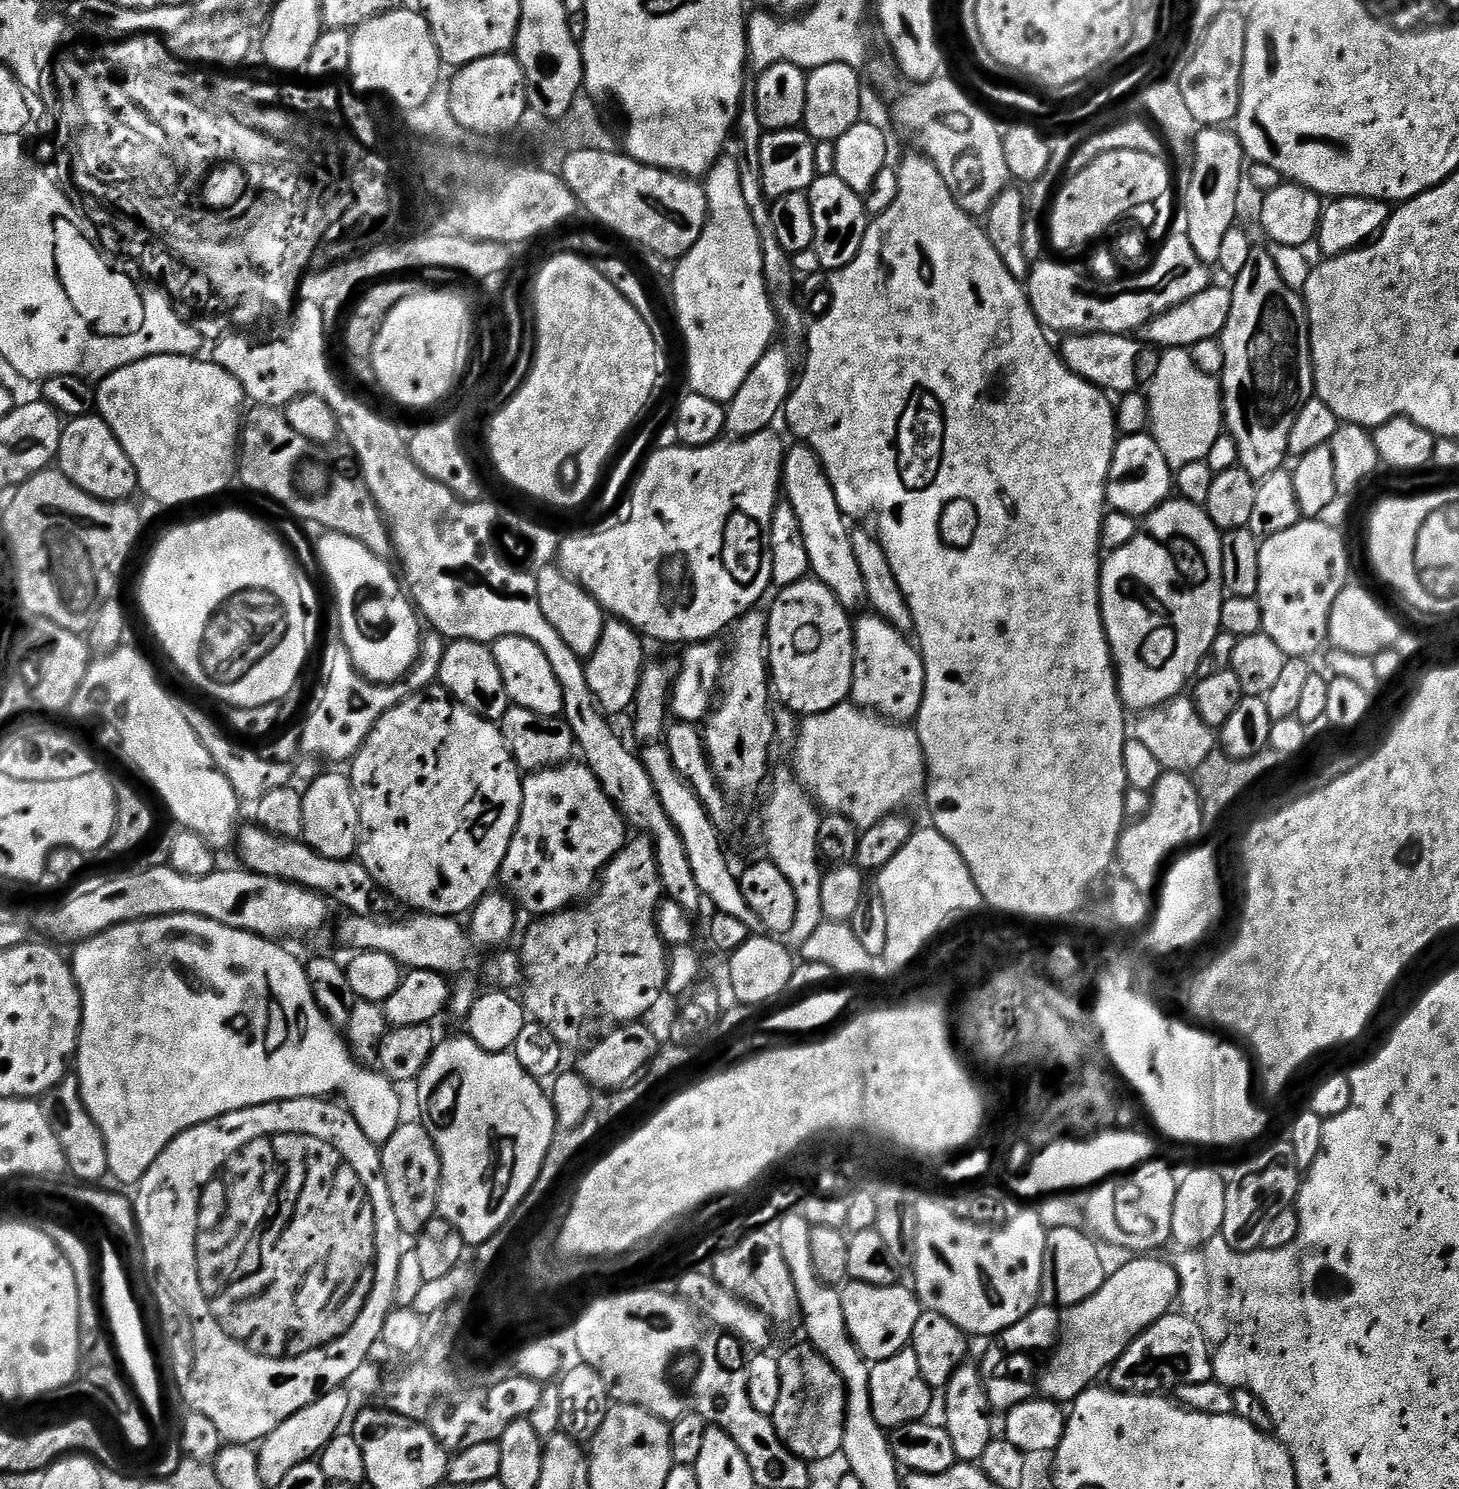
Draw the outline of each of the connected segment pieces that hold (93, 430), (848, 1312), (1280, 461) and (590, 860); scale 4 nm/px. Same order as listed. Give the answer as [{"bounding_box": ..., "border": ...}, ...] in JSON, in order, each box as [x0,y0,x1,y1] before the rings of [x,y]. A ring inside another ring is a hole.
[{"bounding_box":[55,414,137,502],"border":[[[98,414],[72,418],[65,423],[55,463],[64,477],[74,482],[74,486],[99,500],[124,502],[132,498],[132,495],[137,495],[134,466],[110,426]]]},{"bounding_box":[839,1280,922,1362],"border":[[[853,1280],[839,1289],[848,1332],[856,1344],[856,1349],[869,1362],[894,1358],[894,1354],[912,1343],[914,1325],[918,1322],[922,1305],[920,1297],[911,1287],[900,1287],[899,1283],[870,1286],[866,1282]]]},{"bounding_box":[1218,246,1314,481],"border":[[[1260,246],[1253,247],[1250,258],[1246,262],[1244,269],[1234,277],[1234,283],[1231,285],[1232,290],[1232,309],[1230,318],[1226,322],[1223,332],[1218,337],[1218,345],[1224,351],[1224,380],[1222,376],[1222,403],[1224,405],[1224,423],[1226,432],[1232,435],[1232,440],[1236,443],[1236,456],[1239,467],[1250,474],[1254,481],[1265,480],[1270,474],[1281,471],[1285,467],[1284,460],[1289,459],[1288,447],[1290,446],[1290,430],[1294,426],[1294,418],[1298,418],[1300,408],[1314,396],[1314,381],[1312,379],[1312,346],[1308,343],[1308,321],[1306,319],[1306,309],[1301,293],[1295,288],[1286,286],[1286,282],[1280,273],[1280,266],[1275,255],[1272,256],[1266,249]]]},{"bounding_box":[498,762,626,918],"border":[[[565,762],[557,764],[551,768],[542,768],[538,772],[527,773],[523,777],[522,783],[524,789],[522,790],[522,810],[518,818],[518,826],[514,830],[514,838],[510,838],[510,846],[506,850],[506,858],[500,867],[500,874],[498,877],[499,883],[504,883],[503,891],[521,909],[524,908],[528,912],[533,912],[533,917],[539,918],[541,916],[548,916],[552,912],[563,912],[566,908],[579,905],[581,902],[587,901],[591,897],[594,889],[597,887],[598,881],[608,864],[617,856],[626,843],[626,835],[624,836],[624,828],[626,829],[626,821],[620,814],[616,803],[604,793],[604,787],[598,782],[598,778],[592,773],[592,769],[588,767],[587,763],[579,762]]]}]

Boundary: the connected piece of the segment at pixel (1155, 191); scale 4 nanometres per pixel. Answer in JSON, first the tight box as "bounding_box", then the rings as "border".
{"bounding_box":[1046,150,1174,248],"border":[[[1114,150],[1110,154],[1102,154],[1082,174],[1068,176],[1068,185],[1056,196],[1056,201],[1052,204],[1052,217],[1046,220],[1046,232],[1050,237],[1050,243],[1059,245],[1062,248],[1075,246],[1085,241],[1087,236],[1098,235],[1098,230],[1104,230],[1106,225],[1115,220],[1120,212],[1124,212],[1128,206],[1134,206],[1138,202],[1146,202],[1156,198],[1164,186],[1166,186],[1166,174],[1174,174],[1170,164],[1166,162],[1164,156],[1154,154],[1142,154],[1138,150]]]}

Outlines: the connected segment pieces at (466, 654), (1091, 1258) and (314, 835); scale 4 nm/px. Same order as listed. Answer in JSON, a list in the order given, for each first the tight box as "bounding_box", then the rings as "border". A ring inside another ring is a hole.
[{"bounding_box":[438,640,510,722],"border":[[[453,640],[447,645],[444,657],[438,664],[438,684],[456,703],[466,706],[483,720],[498,722],[510,707],[506,694],[506,682],[502,682],[502,670],[498,670],[498,662],[494,662],[494,654],[487,644],[479,644],[473,640]]]},{"bounding_box":[1040,1228,1104,1309],"border":[[[1080,1228],[1049,1231],[1044,1255],[1044,1277],[1040,1283],[1040,1300],[1045,1305],[1059,1309],[1069,1308],[1078,1302],[1086,1302],[1086,1298],[1093,1296],[1104,1285],[1104,1260],[1100,1257],[1095,1243],[1097,1244],[1097,1241]]]},{"bounding_box":[302,772,360,860],"border":[[[324,772],[302,792],[303,843],[326,858],[351,860],[360,847],[360,806],[351,779],[340,772]]]}]

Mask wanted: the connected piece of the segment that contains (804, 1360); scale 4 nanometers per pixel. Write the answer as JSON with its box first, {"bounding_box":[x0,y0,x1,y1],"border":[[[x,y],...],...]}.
{"bounding_box":[772,1347,844,1460],"border":[[[803,1347],[779,1353],[782,1391],[778,1406],[774,1406],[772,1424],[780,1441],[801,1460],[828,1460],[844,1446],[844,1383],[815,1348]]]}

